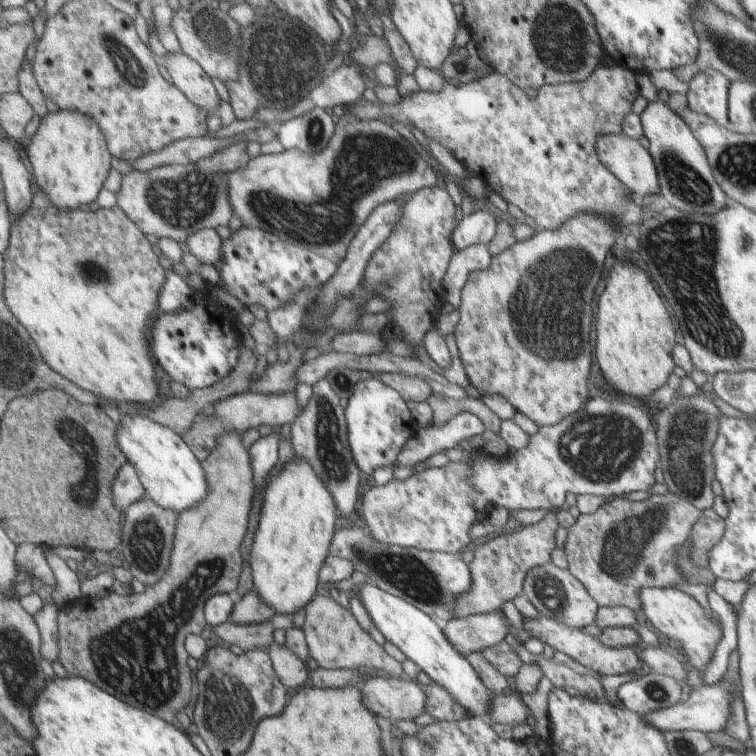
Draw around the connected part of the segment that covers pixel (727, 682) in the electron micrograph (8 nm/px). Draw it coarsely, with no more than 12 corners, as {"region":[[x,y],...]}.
{"region":[[738,650],[714,686],[685,689],[681,702],[645,713],[659,730],[722,730],[737,688]]}

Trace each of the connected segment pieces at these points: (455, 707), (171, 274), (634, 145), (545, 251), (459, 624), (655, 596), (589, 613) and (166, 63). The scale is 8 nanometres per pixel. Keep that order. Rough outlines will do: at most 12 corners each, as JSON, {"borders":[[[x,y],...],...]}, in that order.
{"borders":[[[439,683],[417,684],[435,720],[472,716]],[[174,271],[157,295],[161,310],[192,307],[196,295]],[[622,132],[596,138],[600,162],[637,198],[657,194],[655,160]],[[577,213],[471,271],[468,383],[539,428],[587,398],[619,236]],[[499,612],[453,617],[444,634],[463,656],[500,643]],[[641,587],[641,620],[683,646],[701,675],[721,638],[693,597]],[[567,569],[525,573],[521,594],[539,614],[572,629],[598,606]],[[180,50],[160,63],[173,84],[207,116],[218,95],[203,69]]]}

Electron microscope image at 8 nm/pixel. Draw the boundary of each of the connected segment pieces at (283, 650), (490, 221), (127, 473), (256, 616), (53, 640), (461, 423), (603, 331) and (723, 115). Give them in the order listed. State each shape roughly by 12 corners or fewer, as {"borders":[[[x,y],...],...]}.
{"borders":[[[272,641],[266,648],[277,678],[291,692],[309,674],[287,645]],[[493,214],[464,215],[452,233],[456,250],[487,246],[495,234]],[[133,465],[117,472],[114,505],[126,511],[145,496]],[[248,591],[232,606],[229,621],[260,623],[276,610]],[[43,604],[36,618],[42,655],[59,658],[59,607]],[[467,411],[419,428],[390,468],[413,467],[483,431]],[[628,260],[598,295],[597,364],[643,403],[673,372],[675,330]],[[702,70],[687,84],[687,109],[729,127],[730,80]]]}

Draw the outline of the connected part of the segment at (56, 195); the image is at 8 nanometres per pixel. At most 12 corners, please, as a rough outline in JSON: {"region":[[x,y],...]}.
{"region":[[49,111],[28,148],[60,209],[99,198],[112,172],[102,126]]}

